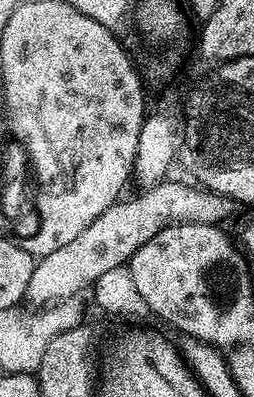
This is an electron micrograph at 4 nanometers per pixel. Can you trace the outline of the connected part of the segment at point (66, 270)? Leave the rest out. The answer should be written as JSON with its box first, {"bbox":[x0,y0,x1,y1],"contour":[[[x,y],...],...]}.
{"bbox":[26,179,235,307],"contour":[[[166,179],[150,189],[141,189],[135,197],[118,199],[75,240],[59,247],[59,251],[51,251],[51,255],[40,258],[26,289],[28,303],[33,304],[33,307],[48,307],[58,301],[76,298],[80,289],[88,290],[95,279],[99,279],[99,275],[104,275],[106,271],[111,271],[111,267],[128,265],[135,251],[139,251],[147,239],[159,235],[159,231],[183,223],[220,226],[225,223],[221,221],[227,220],[229,212],[235,209],[234,202],[228,197],[193,183],[184,185],[181,181],[173,180]]]}

